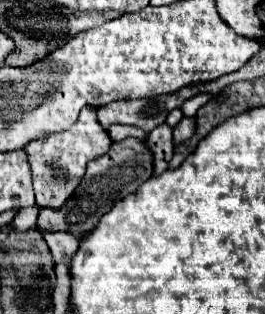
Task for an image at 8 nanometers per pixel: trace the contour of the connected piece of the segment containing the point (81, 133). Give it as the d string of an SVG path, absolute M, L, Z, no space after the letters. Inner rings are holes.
M83 109L83 113L75 123L75 133L63 131L47 137L45 141L31 141L25 149L29 153L31 171L33 171L35 201L43 207L63 205L79 185L85 173L85 165L91 159L97 159L103 153L107 153L109 147L111 147L111 137L103 127L99 127L99 121L95 121L95 109Z

